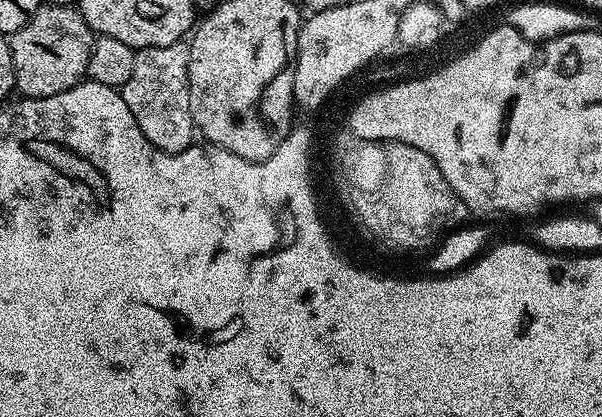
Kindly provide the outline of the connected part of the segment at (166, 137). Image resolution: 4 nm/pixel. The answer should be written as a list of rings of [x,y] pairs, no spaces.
[[[187,43],[139,49],[130,82],[124,84],[122,95],[142,134],[155,148],[163,152],[181,152],[192,145],[194,125],[190,114]]]

